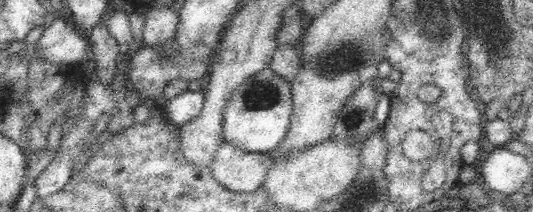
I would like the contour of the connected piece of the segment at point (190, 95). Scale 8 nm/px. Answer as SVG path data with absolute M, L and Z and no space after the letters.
M186 90L186 92L175 96L172 100L168 100L163 112L170 122L180 128L200 114L203 104L203 90Z

